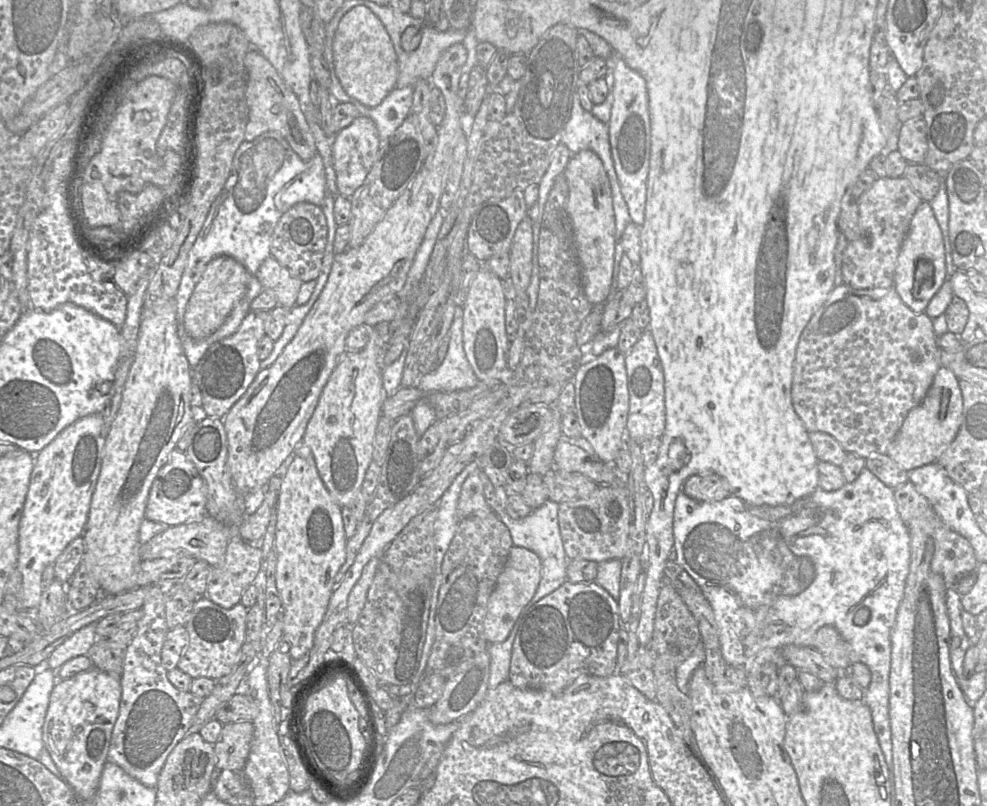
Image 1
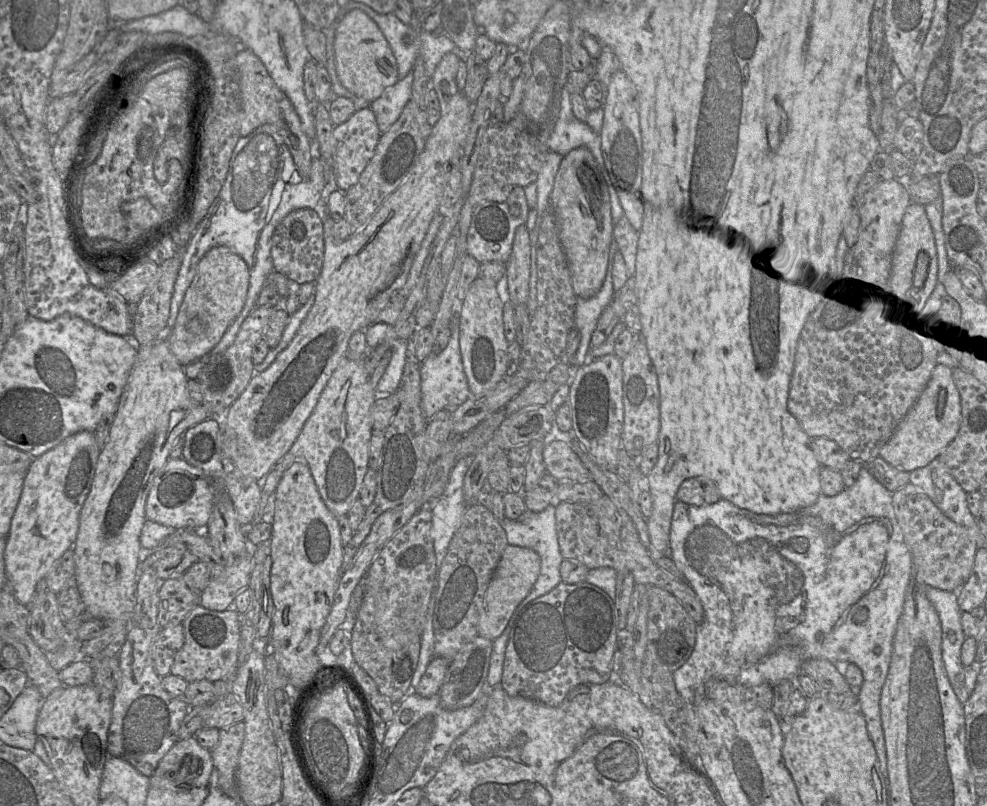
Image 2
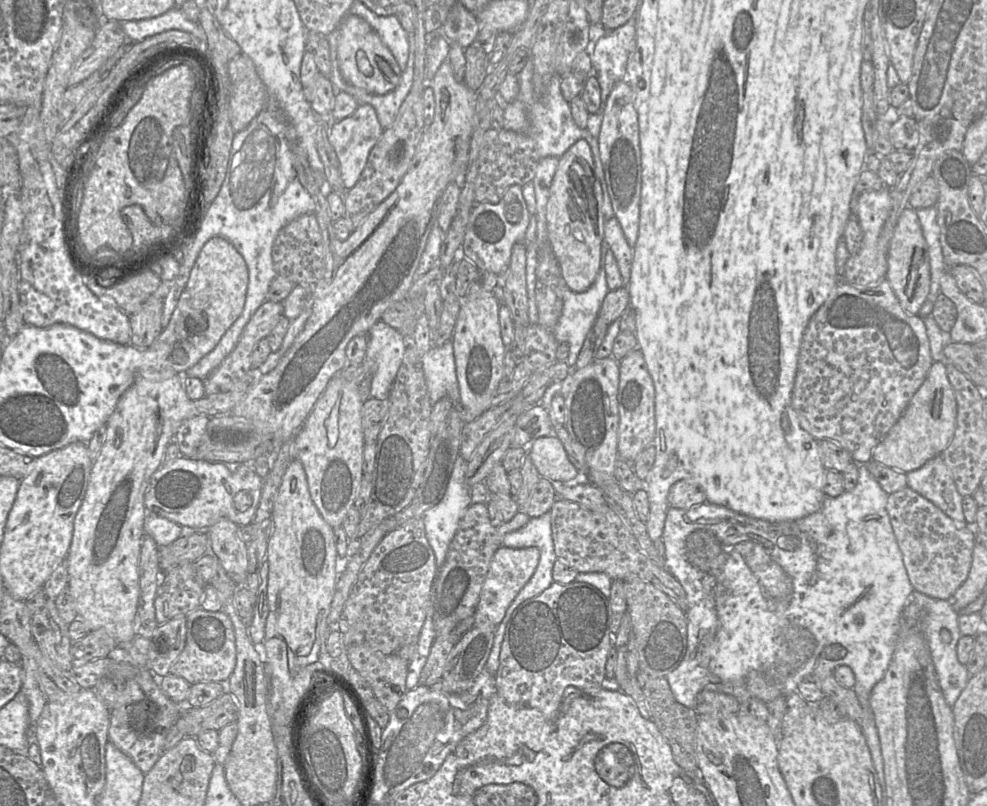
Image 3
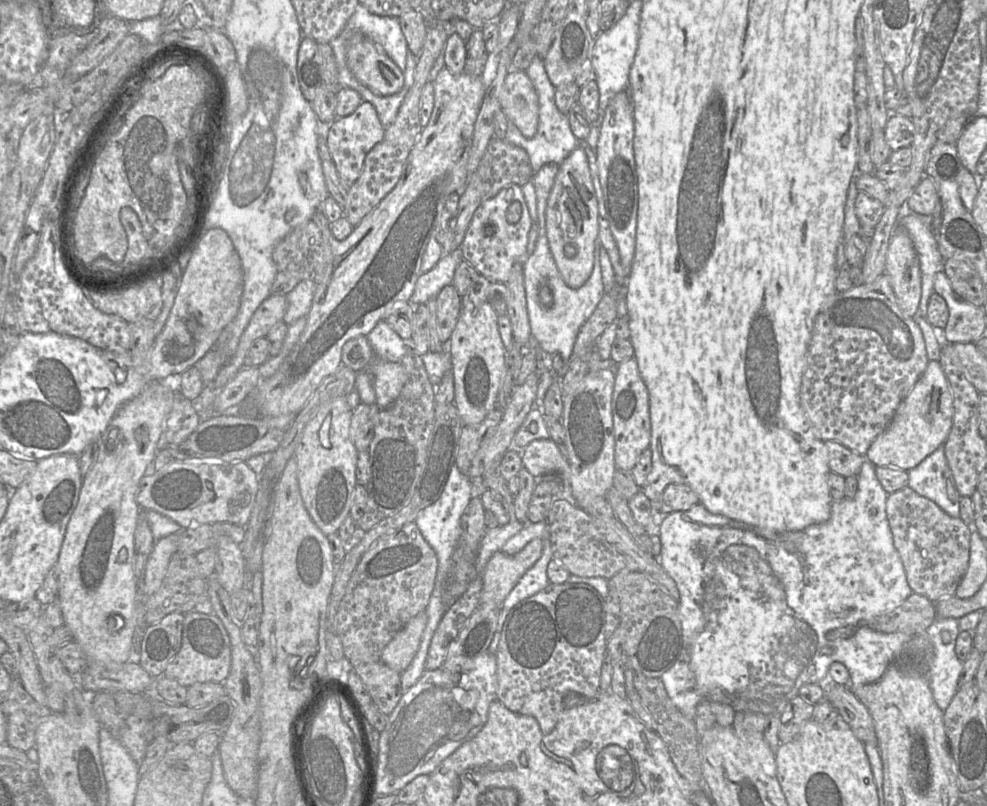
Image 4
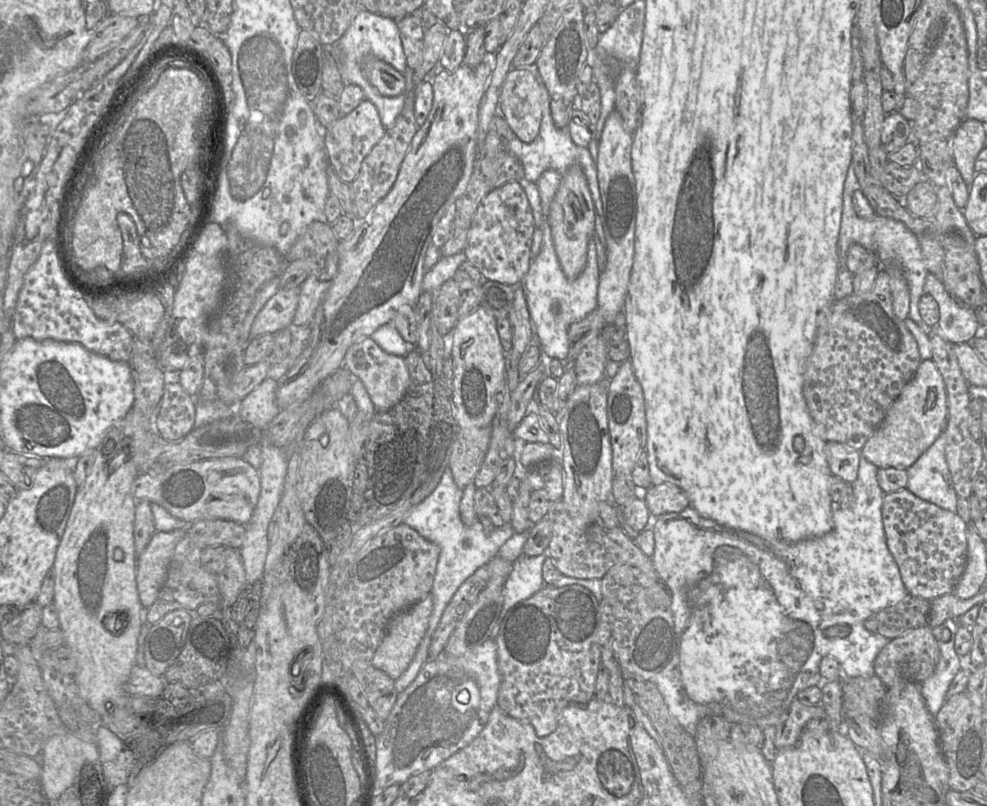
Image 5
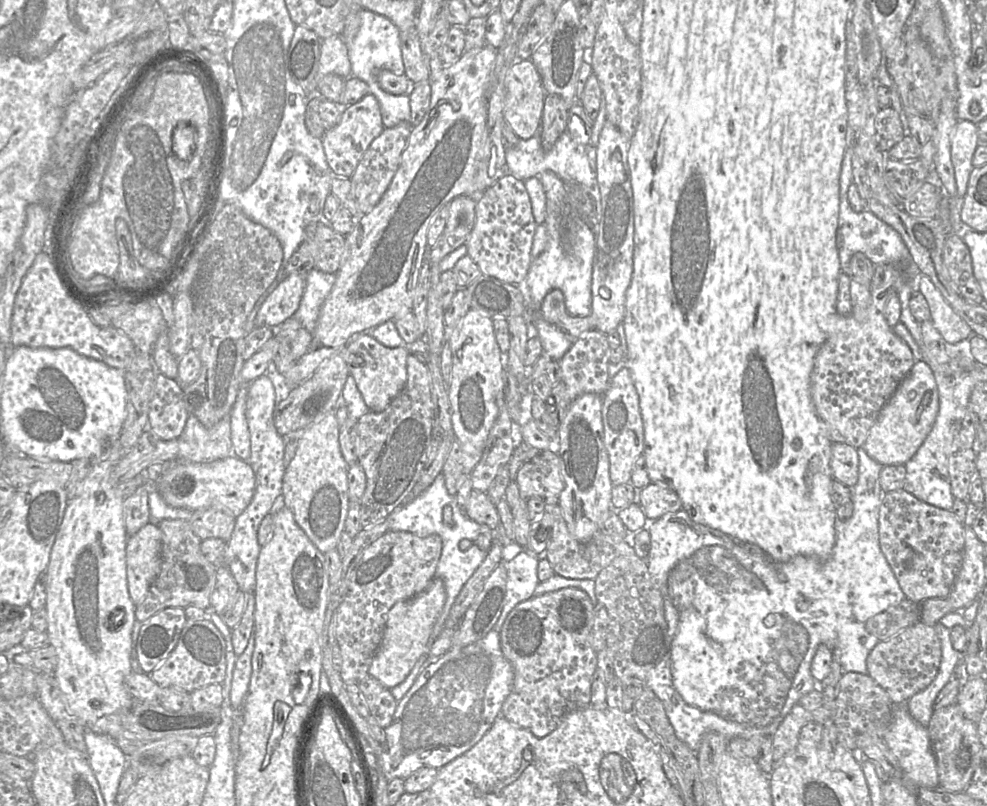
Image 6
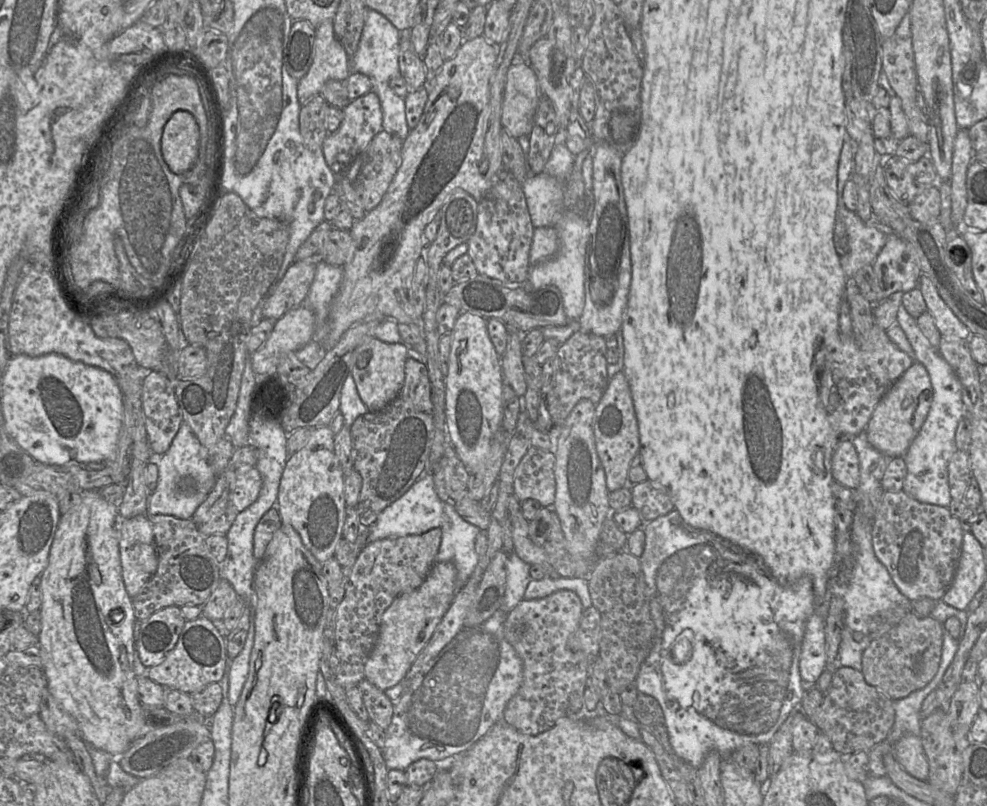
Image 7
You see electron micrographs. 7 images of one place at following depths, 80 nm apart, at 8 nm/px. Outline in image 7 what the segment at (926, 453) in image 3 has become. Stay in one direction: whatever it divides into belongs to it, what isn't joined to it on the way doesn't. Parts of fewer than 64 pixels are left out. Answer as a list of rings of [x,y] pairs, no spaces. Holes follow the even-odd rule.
[[[913,362],[875,406],[865,429],[868,442],[889,458],[903,457],[925,421],[932,397],[933,388],[926,368]]]

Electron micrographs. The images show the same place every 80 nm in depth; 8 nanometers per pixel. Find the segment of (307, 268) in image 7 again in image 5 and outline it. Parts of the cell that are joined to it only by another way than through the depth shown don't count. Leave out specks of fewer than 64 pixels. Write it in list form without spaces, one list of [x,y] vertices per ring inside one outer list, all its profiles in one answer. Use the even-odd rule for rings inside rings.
[[[300,287],[279,288],[254,319],[250,340],[263,334],[275,334],[290,327],[295,315]]]

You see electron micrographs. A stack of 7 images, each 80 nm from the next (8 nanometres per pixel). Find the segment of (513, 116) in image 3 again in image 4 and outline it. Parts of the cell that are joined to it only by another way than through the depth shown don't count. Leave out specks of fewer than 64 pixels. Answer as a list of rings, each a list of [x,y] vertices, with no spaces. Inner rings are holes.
[[[536,56],[531,61],[526,73],[530,78],[535,91],[538,95],[539,101],[539,122],[536,134],[532,138],[527,138],[521,134],[519,129],[508,120],[506,135],[503,138],[508,143],[523,148],[530,159],[533,171],[536,173],[543,165],[554,163],[560,165],[563,160],[576,148],[582,148],[588,158],[589,169],[593,180],[593,186],[596,193],[598,202],[599,214],[601,217],[606,215],[606,207],[604,211],[604,196],[600,184],[597,165],[597,153],[594,151],[584,139],[578,139],[571,131],[568,114],[559,111],[555,104],[555,91],[556,88],[550,82],[546,73],[543,58]]]

